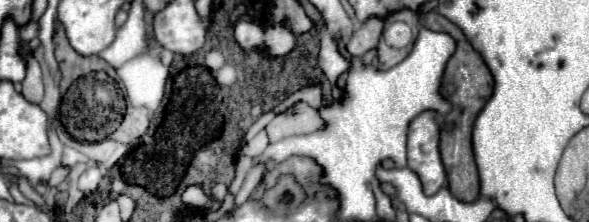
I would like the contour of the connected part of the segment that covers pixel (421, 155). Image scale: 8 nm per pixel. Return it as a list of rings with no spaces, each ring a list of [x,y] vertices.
[[[424,110],[408,126],[408,168],[420,176],[426,194],[438,192],[446,184],[446,172],[440,160],[438,112]]]

